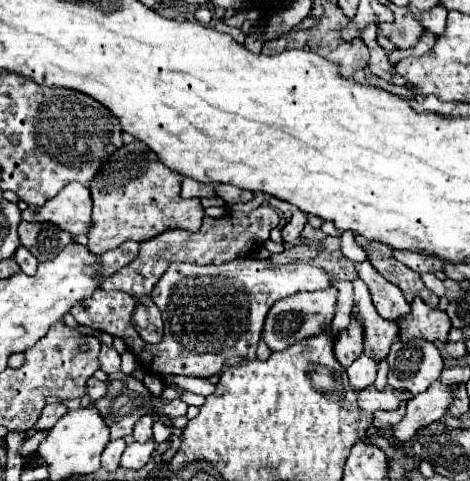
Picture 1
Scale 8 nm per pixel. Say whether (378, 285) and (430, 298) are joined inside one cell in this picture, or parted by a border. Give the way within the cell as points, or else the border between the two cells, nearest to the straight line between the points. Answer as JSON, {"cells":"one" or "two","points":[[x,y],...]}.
{"cells":"two","points":[[367,261],[388,282],[398,286],[404,293],[404,298],[411,303]]}

